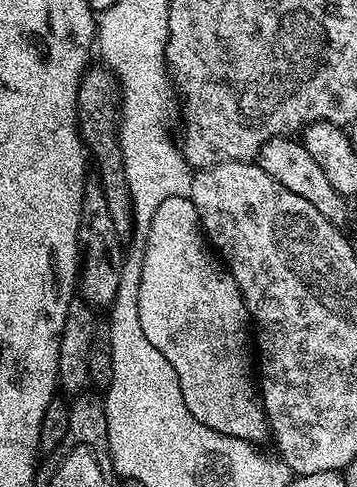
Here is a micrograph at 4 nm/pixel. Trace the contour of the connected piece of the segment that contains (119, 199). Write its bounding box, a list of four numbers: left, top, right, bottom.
[78,65,134,240]

